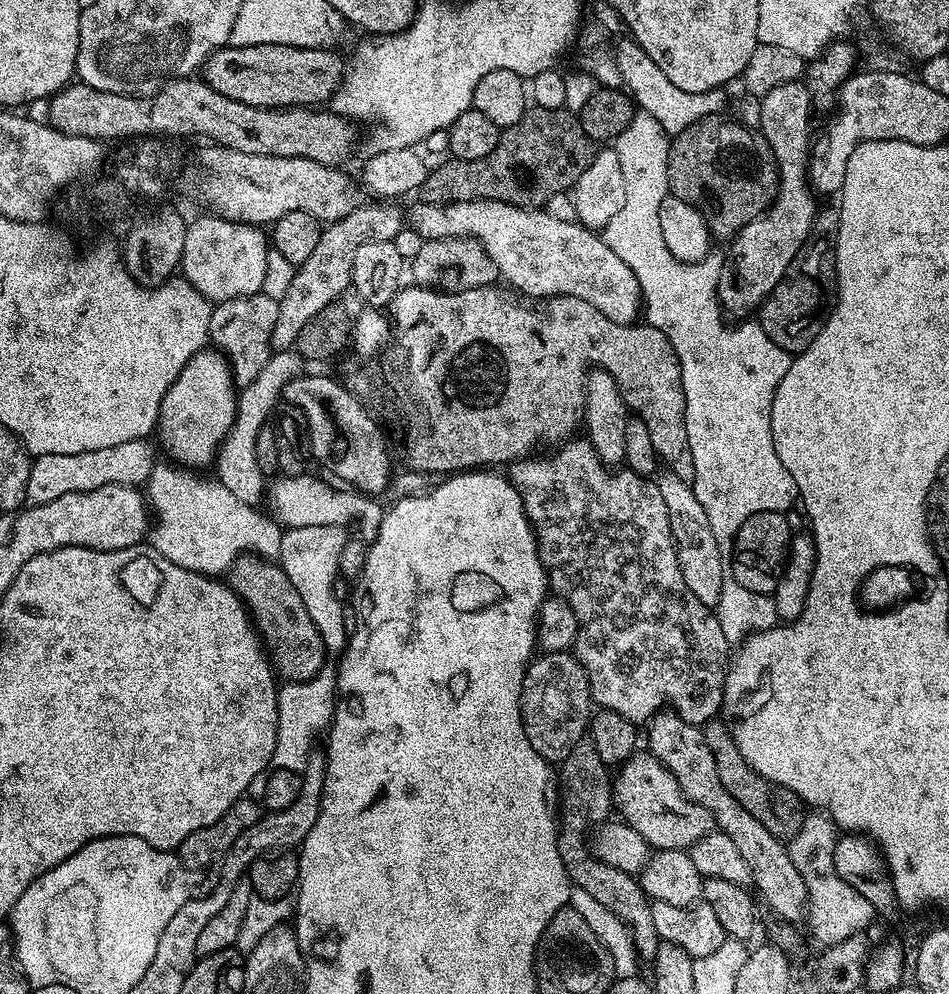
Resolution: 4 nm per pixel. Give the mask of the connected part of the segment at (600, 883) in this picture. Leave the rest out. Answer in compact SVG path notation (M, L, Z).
M581 742L572 751L571 757L563 761L561 768L564 769L561 772L559 769L558 776L564 779L560 784L564 791L564 813L561 811L558 816L558 854L562 854L562 866L566 866L568 879L579 891L596 898L621 923L627 924L628 931L632 933L636 955L641 961L651 961L662 941L658 930L654 930L652 905L647 894L640 889L639 879L591 855L588 845L594 830L599 829L611 817L608 815L614 812L614 780L611 775L608 777L609 765L600 761L591 743Z

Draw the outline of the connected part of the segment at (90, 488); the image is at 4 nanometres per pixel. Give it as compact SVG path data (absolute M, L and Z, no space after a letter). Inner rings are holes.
M147 439L122 442L122 446L114 446L106 450L90 450L86 454L42 454L32 460L32 469L28 479L27 499L35 504L54 502L54 498L62 498L64 494L75 492L93 492L107 484L126 484L144 486L147 484L152 468L158 463L157 449L148 445Z

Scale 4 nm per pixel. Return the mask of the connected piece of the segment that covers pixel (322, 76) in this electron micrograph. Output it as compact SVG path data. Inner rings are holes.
M277 44L225 46L208 57L202 79L218 94L255 108L307 108L324 106L340 88L346 60L332 48L295 48Z

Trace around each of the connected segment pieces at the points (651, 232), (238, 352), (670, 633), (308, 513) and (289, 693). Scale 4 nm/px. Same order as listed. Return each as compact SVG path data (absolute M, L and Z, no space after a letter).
M637 111L633 115L630 126L626 126L626 130L622 130L622 134L616 137L614 141L614 150L618 154L618 166L622 166L622 179L626 182L626 202L622 202L622 210L618 210L618 214L614 214L614 218L610 218L610 222L602 229L602 239L608 244L610 250L622 258L622 262L626 264L634 274L634 278L638 280L640 287L640 299L642 301L642 316L643 319L652 328L662 330L662 334L666 334L666 338L670 342L670 346L674 346L674 354L680 363L682 370L682 390L684 391L684 425L686 426L686 438L690 442L690 458L694 458L694 482L691 484L694 494L698 498L698 502L702 502L702 510L706 510L706 518L710 522L710 531L714 533L714 539L718 542L718 550L725 558L731 557L733 547L736 542L736 535L742 526L742 522L746 522L746 518L750 518L759 512L783 512L789 511L788 507L798 500L798 493L794 486L794 478L790 478L790 474L786 470L786 466L782 466L782 462L778 462L778 454L774 450L774 438L770 430L770 410L774 402L774 394L778 390L778 382L782 382L782 378L786 378L786 370L790 370L792 365L793 353L782 350L782 346L778 346L774 342L770 342L770 338L766 334L766 330L762 330L762 326L752 318L745 319L737 328L724 328L722 324L722 309L720 301L716 294L716 284L720 280L722 271L722 260L709 254L696 263L681 263L676 260L674 254L666 248L666 244L662 240L661 224L658 223L658 210L663 205L665 199L670 196L668 190L668 149L670 147L670 137L667 132L662 130L662 126L658 126L658 121L655 118L650 118L650 114L642 111Z
M243 296L233 300L223 300L212 310L208 335L211 343L224 355L228 367L232 369L232 378L237 385L247 386L262 374L262 368L272 359L272 331L274 322L278 322L279 303L265 296Z
M573 438L559 445L553 452L556 452L553 456L537 455L535 458L515 461L507 469L506 475L511 480L514 490L518 490L526 518L532 523L532 530L536 534L536 545L540 548L540 561L548 574L551 591L570 605L580 624L576 632L574 655L586 670L593 701L603 710L614 710L614 714L622 714L622 718L637 726L647 725L665 706L686 722L697 726L703 726L708 721L717 719L724 707L724 679L728 677L730 667L730 645L726 642L726 634L722 634L722 626L715 611L698 602L698 598L690 594L686 578L682 578L676 544L672 540L670 518L666 514L666 502L662 502L658 486L651 479L627 470L609 470L586 438Z
M312 474L273 479L266 488L267 511L272 519L284 528L297 528L298 526L338 526L344 528L348 526L348 523L357 519L358 528L365 539L364 542L372 543L381 530L381 522L385 513L383 506L374 502L373 497L350 488L346 488L346 490L335 488L335 486L340 486L332 484L327 484L324 480L315 480Z
M325 662L320 673L306 682L284 682L279 685L276 697L278 698L278 734L274 742L272 764L282 770L303 773L306 762L317 747L316 739L321 739L322 733L331 725L332 716L336 713L336 664Z

